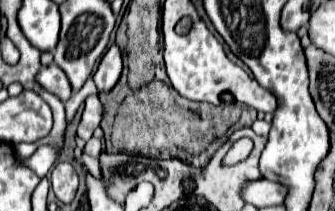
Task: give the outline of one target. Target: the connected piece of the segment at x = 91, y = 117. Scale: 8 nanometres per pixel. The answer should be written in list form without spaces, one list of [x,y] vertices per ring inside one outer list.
[[[91,95],[85,99],[85,111],[83,111],[83,117],[81,117],[81,123],[79,123],[79,129],[77,129],[77,135],[85,141],[91,139],[93,131],[99,127],[103,119],[103,109],[101,109],[101,101],[97,95]]]

